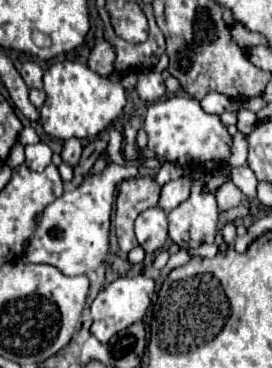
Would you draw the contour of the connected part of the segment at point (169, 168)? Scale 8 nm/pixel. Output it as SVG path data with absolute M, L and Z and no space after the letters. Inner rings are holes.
M163 163L163 167L159 169L159 173L155 175L155 181L157 185L163 185L165 181L171 181L171 179L177 179L183 175L183 167L179 163Z

